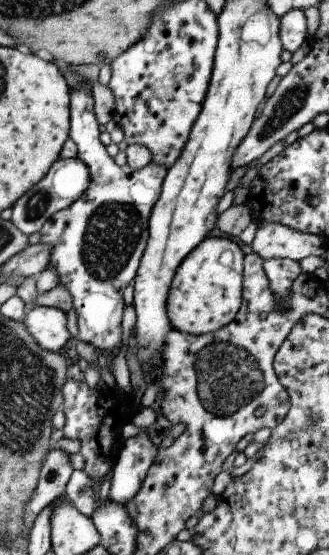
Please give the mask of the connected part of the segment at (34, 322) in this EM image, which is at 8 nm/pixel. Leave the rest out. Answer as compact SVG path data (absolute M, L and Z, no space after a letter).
M38 305L25 314L23 322L44 350L63 352L62 347L71 338L66 327L66 315L62 309Z

